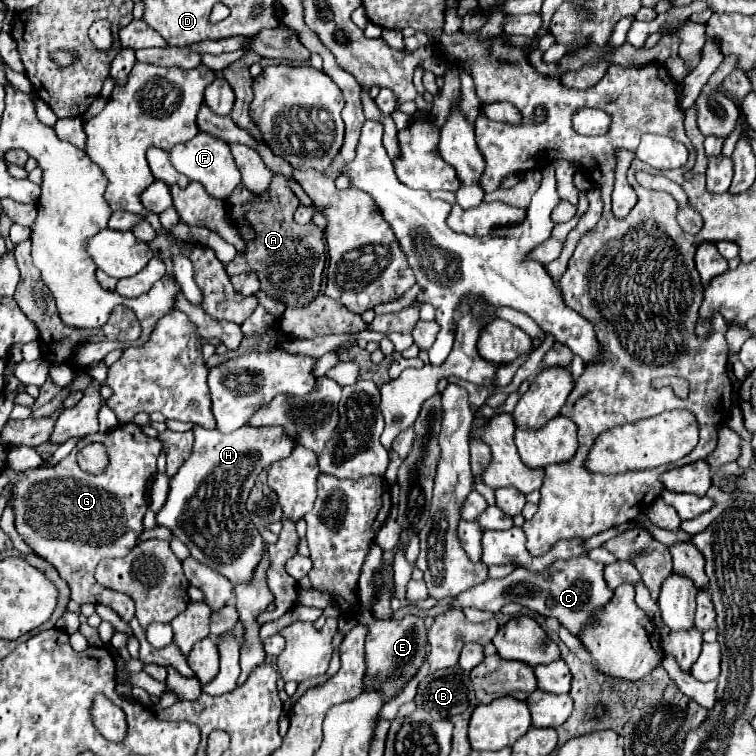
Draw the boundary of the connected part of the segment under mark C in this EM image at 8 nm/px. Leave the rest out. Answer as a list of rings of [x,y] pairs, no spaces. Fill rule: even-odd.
[[[579,556],[571,560],[557,560],[543,572],[531,572],[525,568],[517,568],[503,580],[493,580],[493,582],[483,582],[477,584],[463,594],[459,594],[449,606],[451,608],[479,608],[479,610],[489,610],[489,612],[499,612],[505,604],[517,602],[533,612],[539,612],[543,616],[553,616],[557,618],[563,626],[569,628],[573,636],[577,636],[577,630],[585,624],[591,622],[591,614],[597,606],[603,606],[603,602],[609,602],[613,598],[613,590],[607,586],[603,578],[603,568],[599,562],[593,562],[589,556]]]

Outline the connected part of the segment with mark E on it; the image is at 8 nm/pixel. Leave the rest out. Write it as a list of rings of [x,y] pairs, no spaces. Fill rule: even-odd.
[[[361,610],[357,622],[365,622],[369,626],[369,634],[365,640],[365,662],[367,672],[363,684],[367,690],[377,690],[385,702],[391,702],[403,686],[415,678],[417,670],[423,666],[427,656],[427,628],[421,626],[421,618],[405,616],[403,620],[373,620],[371,612]]]

